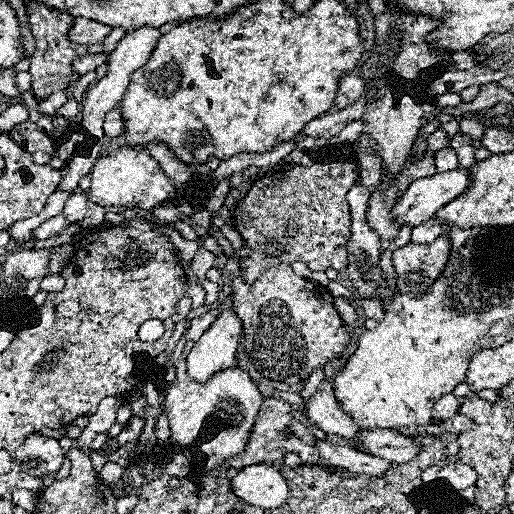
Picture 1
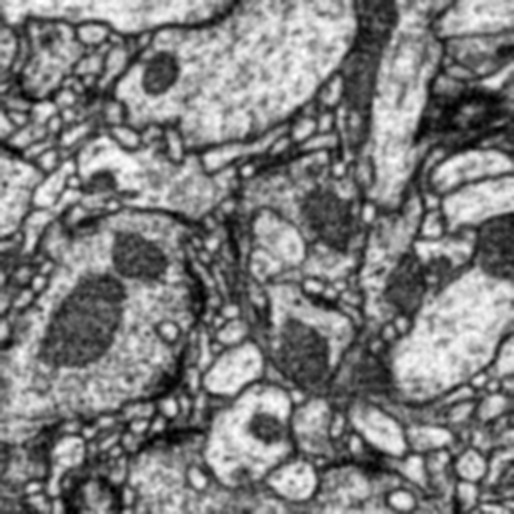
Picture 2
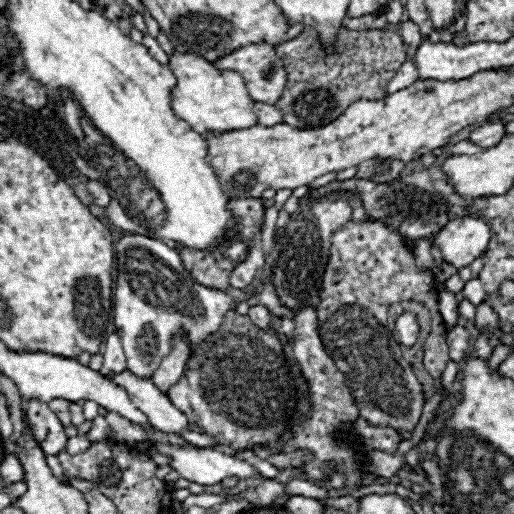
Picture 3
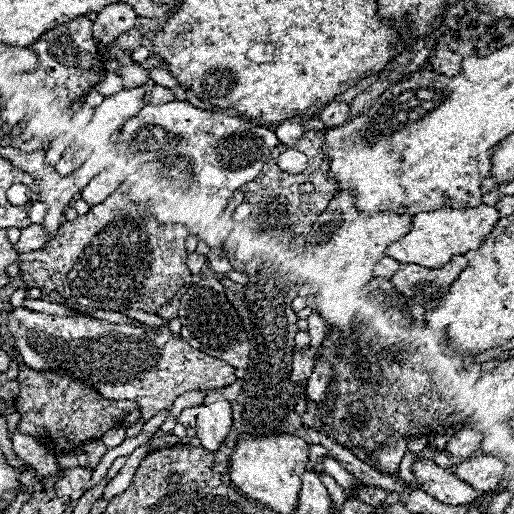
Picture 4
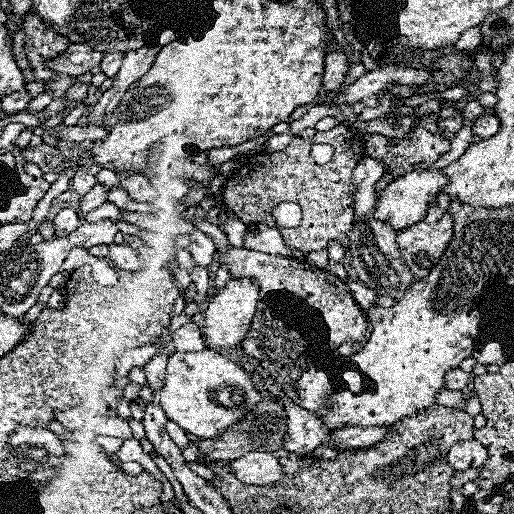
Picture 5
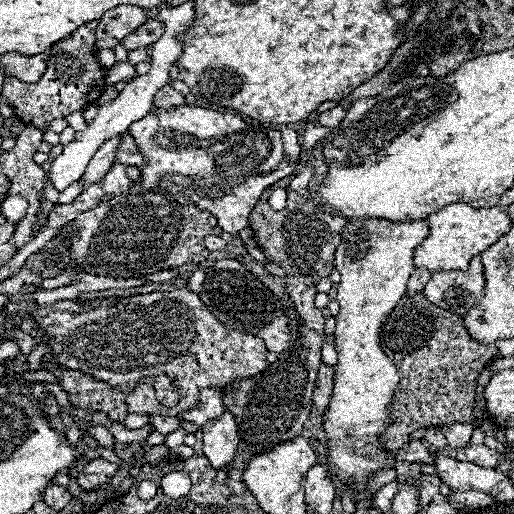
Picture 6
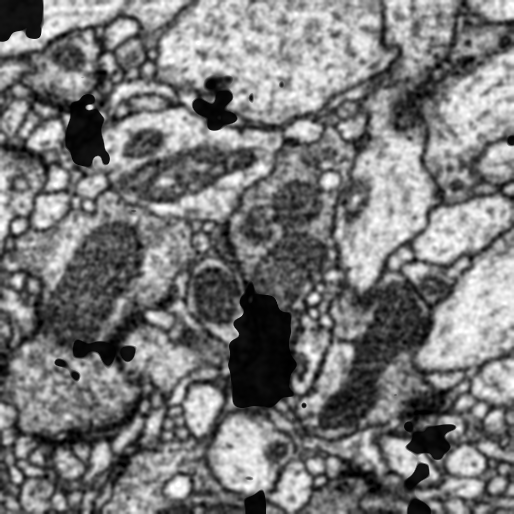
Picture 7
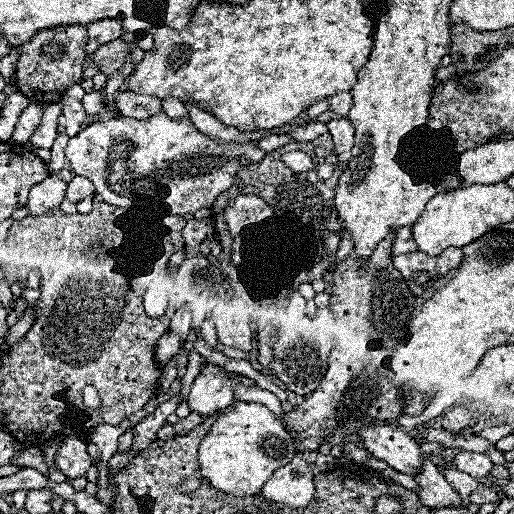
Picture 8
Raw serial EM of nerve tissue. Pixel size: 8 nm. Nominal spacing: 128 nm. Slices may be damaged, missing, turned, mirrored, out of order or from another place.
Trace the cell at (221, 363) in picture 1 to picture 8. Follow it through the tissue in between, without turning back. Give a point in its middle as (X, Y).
(213, 389)

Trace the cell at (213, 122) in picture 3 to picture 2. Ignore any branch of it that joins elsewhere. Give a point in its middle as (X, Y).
(470, 206)

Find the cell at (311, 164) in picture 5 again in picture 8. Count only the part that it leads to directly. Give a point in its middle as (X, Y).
(305, 202)

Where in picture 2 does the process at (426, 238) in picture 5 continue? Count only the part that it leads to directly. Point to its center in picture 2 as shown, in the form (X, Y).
(441, 257)

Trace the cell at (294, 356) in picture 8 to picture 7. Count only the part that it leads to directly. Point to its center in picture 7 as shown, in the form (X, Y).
(306, 359)

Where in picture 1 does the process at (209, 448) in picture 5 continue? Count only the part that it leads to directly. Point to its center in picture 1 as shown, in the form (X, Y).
(271, 442)

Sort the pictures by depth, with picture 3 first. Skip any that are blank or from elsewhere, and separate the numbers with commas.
3, 6, 4, 7, 8, 2, 1, 5

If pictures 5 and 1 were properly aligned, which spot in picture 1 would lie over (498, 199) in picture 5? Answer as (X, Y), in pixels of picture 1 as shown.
(496, 210)

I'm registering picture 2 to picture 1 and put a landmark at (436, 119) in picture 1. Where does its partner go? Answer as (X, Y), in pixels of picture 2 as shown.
(421, 113)

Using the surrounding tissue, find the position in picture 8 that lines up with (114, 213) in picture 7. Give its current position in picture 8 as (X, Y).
(108, 211)

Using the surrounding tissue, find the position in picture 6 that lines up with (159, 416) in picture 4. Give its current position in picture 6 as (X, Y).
(180, 404)

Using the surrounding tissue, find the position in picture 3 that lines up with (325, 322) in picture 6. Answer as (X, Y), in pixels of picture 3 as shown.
(306, 192)

